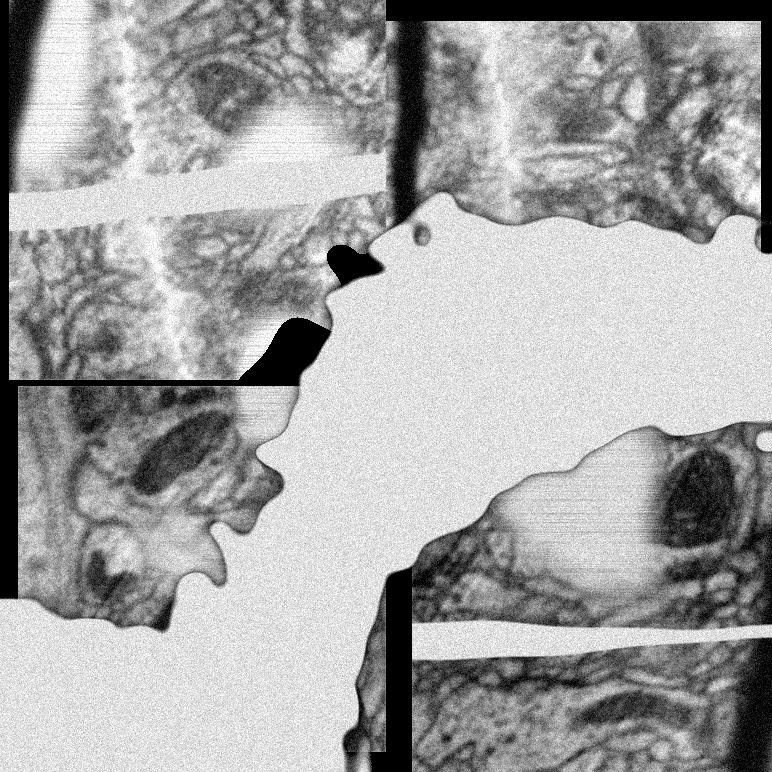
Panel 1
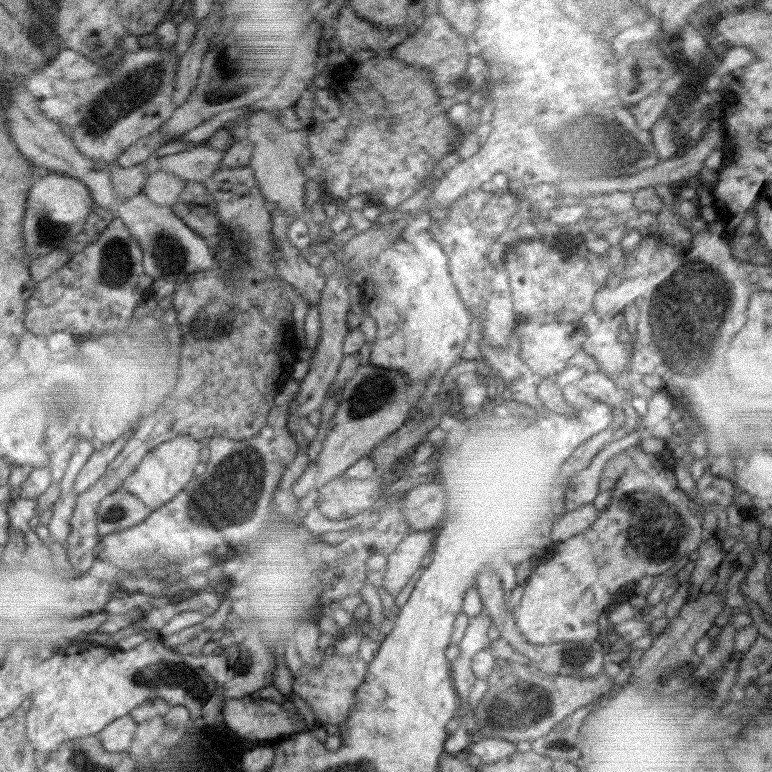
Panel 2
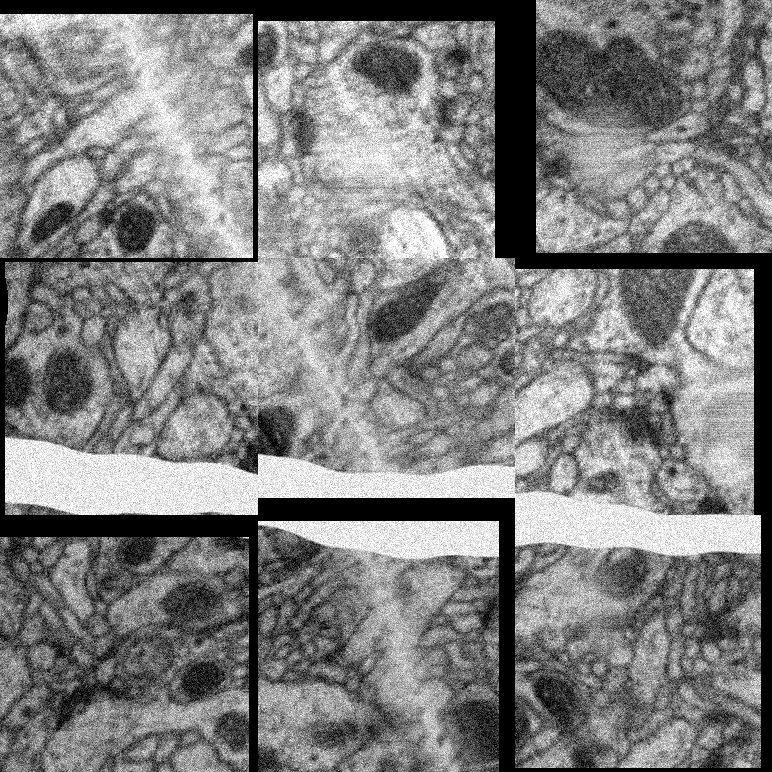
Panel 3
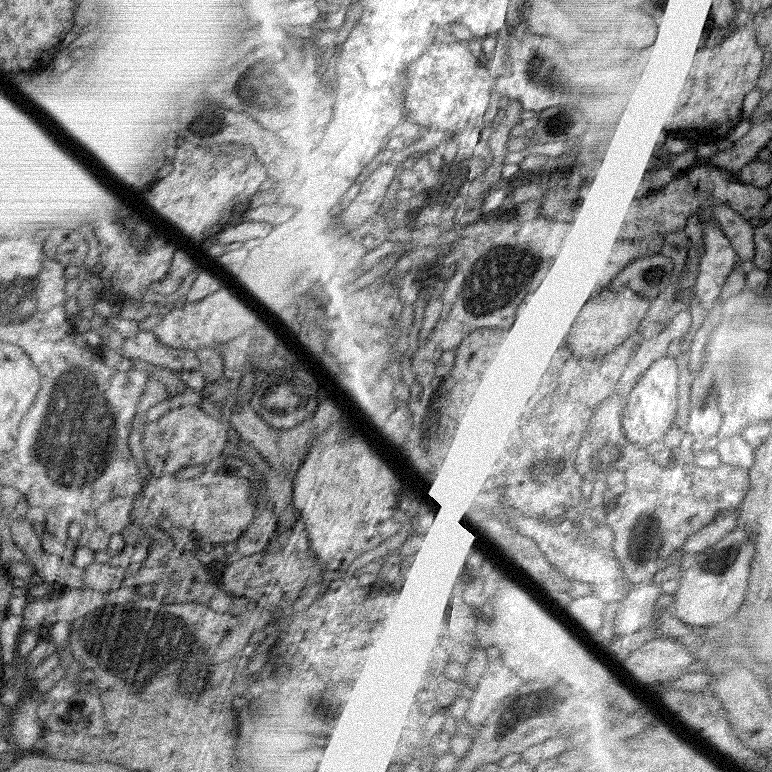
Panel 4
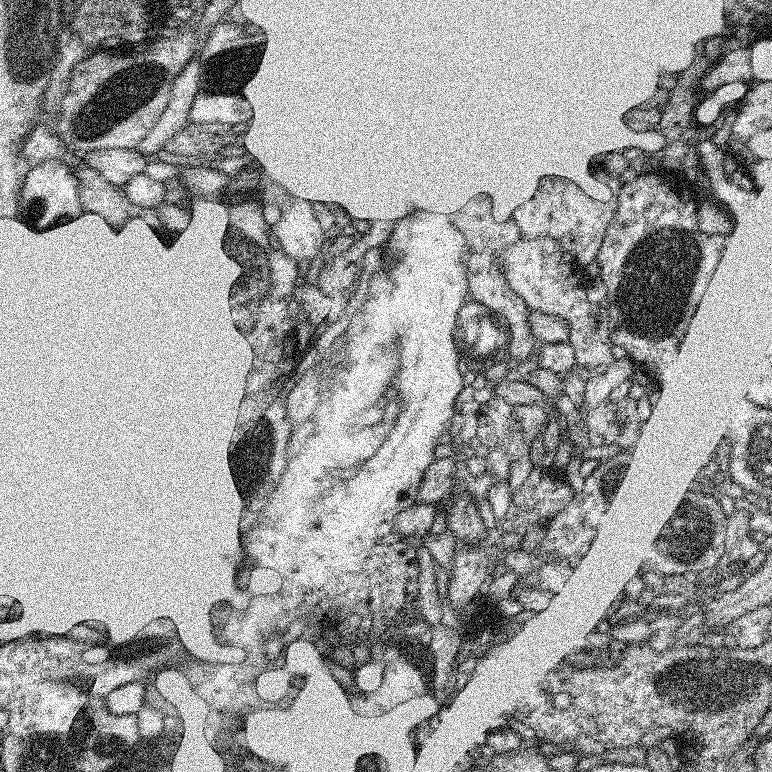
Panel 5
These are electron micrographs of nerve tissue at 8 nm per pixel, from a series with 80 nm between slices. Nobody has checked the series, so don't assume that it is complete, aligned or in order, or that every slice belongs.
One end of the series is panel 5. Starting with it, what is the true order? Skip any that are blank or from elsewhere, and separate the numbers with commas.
5, 1, 2, 4, 3

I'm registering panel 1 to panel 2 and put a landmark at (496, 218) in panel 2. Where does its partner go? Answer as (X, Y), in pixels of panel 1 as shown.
(465, 199)

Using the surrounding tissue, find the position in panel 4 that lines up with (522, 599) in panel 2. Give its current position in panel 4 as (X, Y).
(254, 186)

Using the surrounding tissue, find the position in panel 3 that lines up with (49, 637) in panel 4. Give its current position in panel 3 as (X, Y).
(712, 93)

